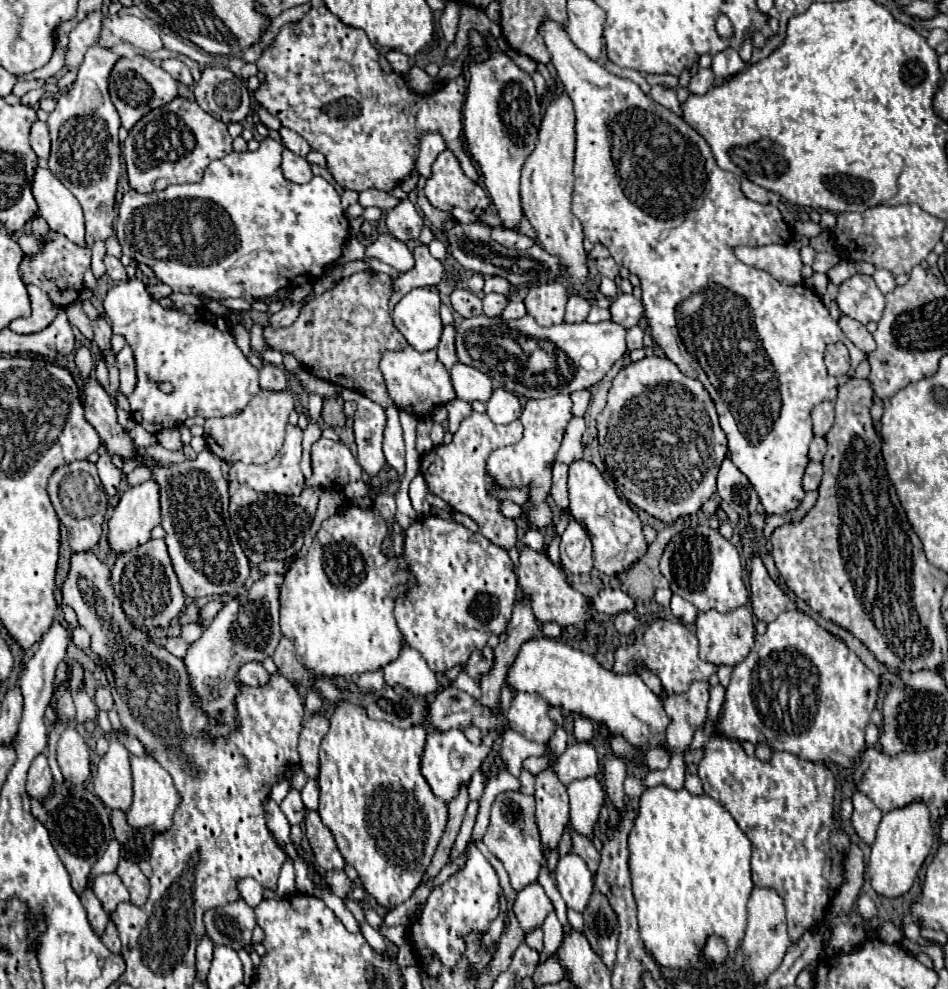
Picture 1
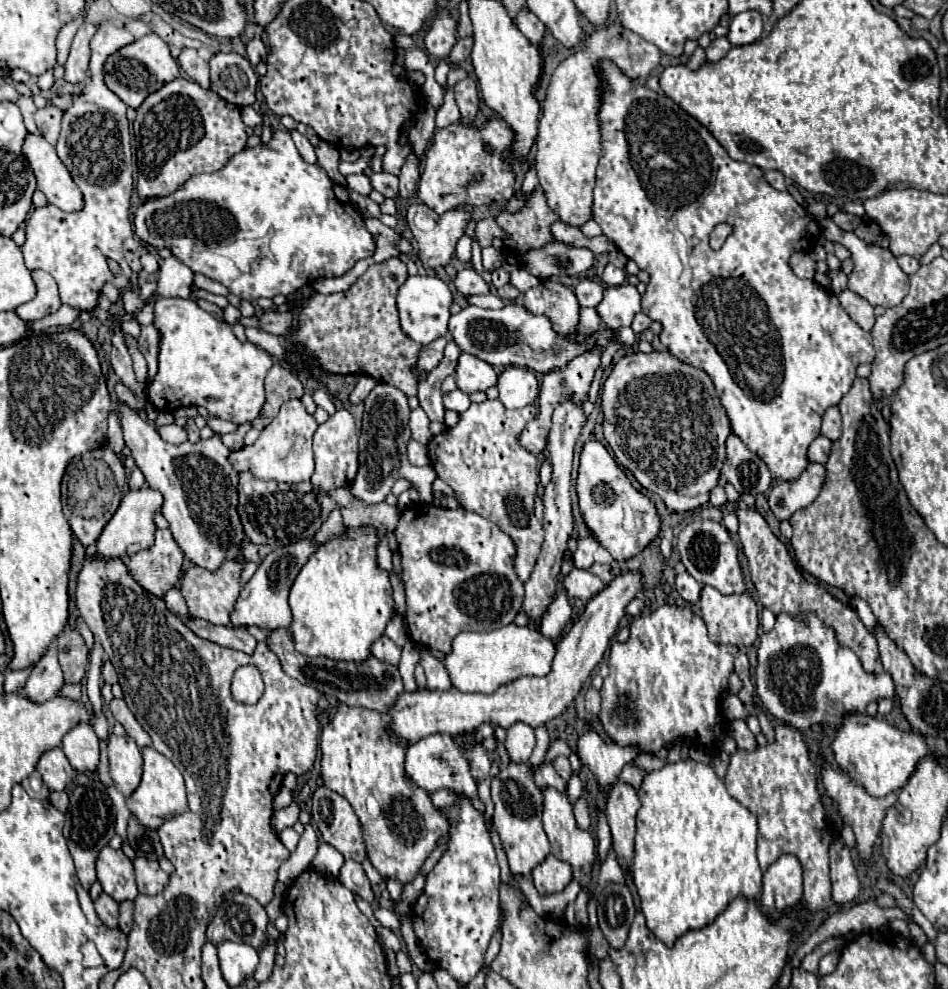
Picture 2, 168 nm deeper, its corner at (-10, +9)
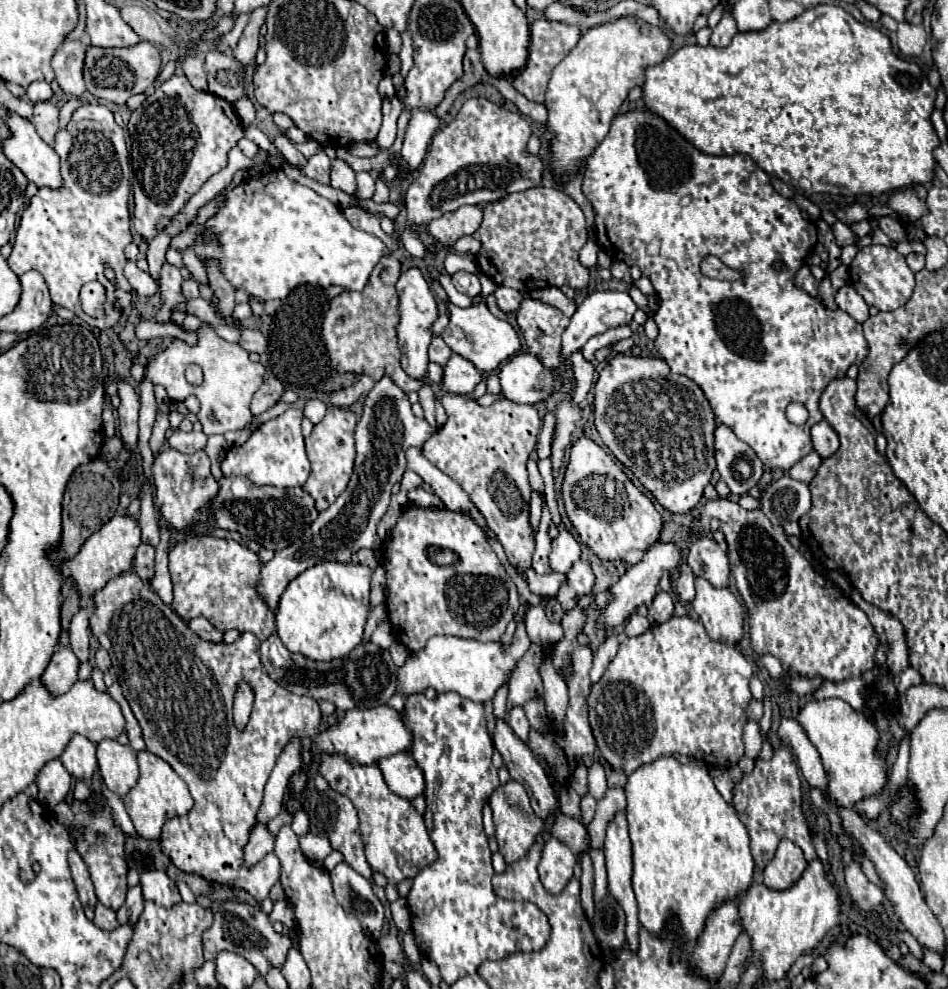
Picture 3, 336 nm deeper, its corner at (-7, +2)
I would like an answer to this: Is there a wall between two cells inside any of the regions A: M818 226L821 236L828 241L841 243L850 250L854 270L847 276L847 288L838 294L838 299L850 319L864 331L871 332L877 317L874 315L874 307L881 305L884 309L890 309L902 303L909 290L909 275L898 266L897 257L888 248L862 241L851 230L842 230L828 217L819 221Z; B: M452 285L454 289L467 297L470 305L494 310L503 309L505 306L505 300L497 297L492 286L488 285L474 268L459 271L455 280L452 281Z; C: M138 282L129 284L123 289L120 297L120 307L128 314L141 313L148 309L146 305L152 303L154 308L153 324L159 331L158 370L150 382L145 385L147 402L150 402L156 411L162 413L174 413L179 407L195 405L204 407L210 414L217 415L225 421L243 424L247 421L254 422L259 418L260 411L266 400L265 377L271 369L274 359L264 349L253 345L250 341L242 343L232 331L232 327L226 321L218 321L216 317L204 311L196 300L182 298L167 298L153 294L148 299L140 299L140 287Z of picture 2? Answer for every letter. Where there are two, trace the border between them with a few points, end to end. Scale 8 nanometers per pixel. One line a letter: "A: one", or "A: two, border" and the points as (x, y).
A: two, border (846, 288), (860, 294), (874, 306)
B: two, border (493, 292), (479, 294), (466, 296)
C: one

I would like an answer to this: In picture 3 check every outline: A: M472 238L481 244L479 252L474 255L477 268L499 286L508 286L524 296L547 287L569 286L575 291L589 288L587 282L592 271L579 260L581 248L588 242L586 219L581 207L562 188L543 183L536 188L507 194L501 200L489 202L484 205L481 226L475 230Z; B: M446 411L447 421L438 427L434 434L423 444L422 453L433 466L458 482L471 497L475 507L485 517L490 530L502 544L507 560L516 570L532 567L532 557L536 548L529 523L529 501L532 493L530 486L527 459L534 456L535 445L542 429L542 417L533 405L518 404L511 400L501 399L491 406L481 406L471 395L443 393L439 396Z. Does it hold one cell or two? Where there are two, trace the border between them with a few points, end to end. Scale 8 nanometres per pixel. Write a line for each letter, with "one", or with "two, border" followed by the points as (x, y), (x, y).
A: one
B: one

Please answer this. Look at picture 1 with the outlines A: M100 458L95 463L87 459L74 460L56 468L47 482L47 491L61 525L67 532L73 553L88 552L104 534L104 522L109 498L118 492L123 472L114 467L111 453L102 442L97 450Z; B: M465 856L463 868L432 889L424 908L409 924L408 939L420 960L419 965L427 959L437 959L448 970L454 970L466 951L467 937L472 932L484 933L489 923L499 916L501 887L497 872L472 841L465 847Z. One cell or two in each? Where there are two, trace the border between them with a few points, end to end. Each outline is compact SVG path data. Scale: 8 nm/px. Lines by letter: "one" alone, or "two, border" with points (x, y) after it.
A: two, border (95, 462), (99, 480), (109, 497)
B: one

